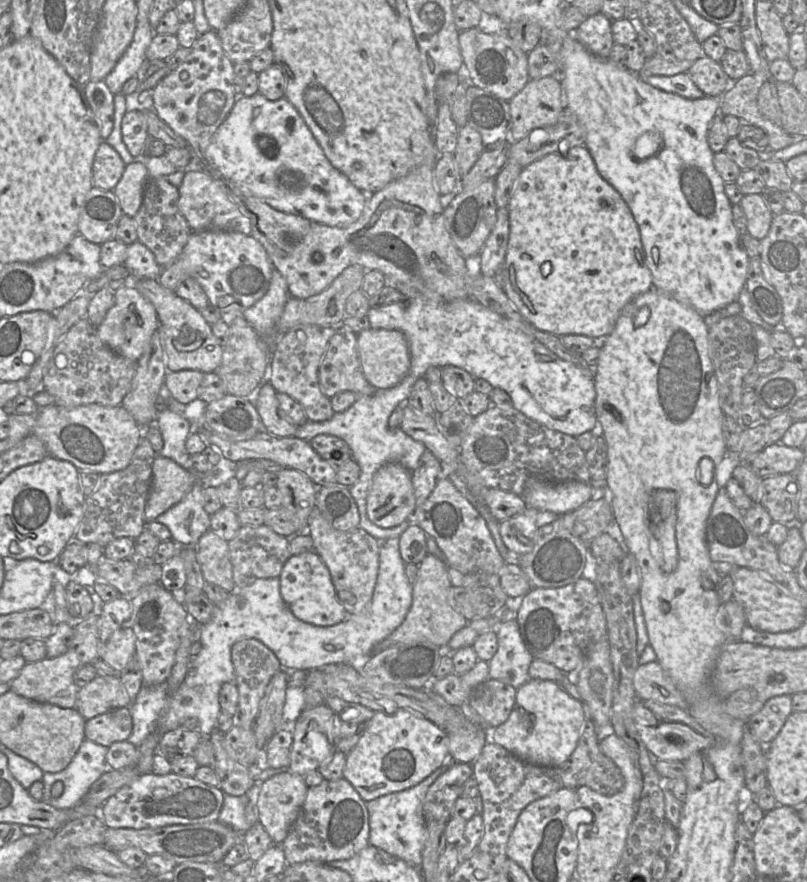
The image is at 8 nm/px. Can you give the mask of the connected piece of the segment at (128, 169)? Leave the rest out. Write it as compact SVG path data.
M134 161L125 166L122 177L113 189L123 214L131 217L136 215L142 204L144 188L149 177L142 161Z

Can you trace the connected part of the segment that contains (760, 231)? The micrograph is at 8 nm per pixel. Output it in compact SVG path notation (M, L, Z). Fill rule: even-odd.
M761 194L744 195L739 204L747 217L748 233L762 240L769 232L774 214Z

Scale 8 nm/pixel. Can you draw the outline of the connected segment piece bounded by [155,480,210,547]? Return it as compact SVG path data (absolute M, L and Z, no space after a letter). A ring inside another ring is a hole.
M197 481L187 495L156 518L171 532L172 540L181 546L194 546L210 530L210 515L203 507L203 485Z

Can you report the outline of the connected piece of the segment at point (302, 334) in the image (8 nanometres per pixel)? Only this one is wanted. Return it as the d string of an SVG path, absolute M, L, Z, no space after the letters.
M302 325L288 331L277 343L267 366L267 381L276 392L285 393L304 409L309 421L322 422L332 418L330 399L322 392L318 368L330 338L339 326Z

